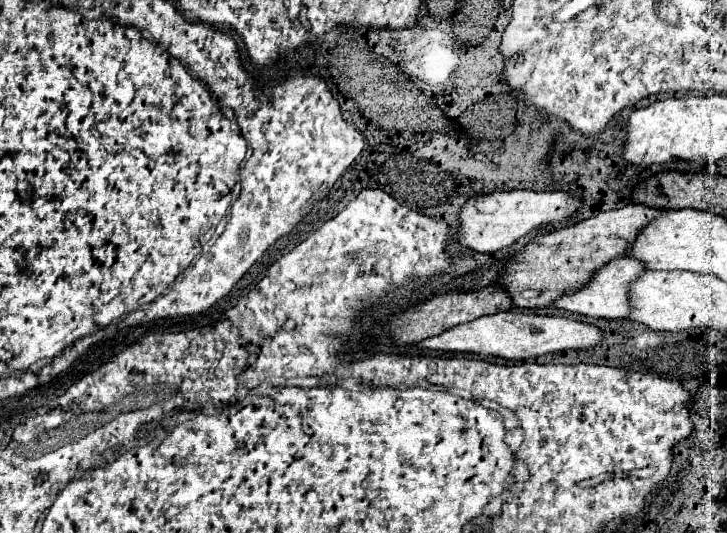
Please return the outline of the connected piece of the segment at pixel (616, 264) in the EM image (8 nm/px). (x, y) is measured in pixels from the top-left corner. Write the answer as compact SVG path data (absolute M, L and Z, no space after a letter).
M612 259L610 263L602 265L586 285L570 293L564 293L562 297L554 299L548 307L588 317L604 317L604 319L626 317L626 283L630 283L630 279L634 279L634 275L638 275L638 271L644 269L646 267L642 267L642 263L634 263L634 259Z

